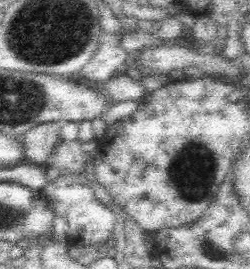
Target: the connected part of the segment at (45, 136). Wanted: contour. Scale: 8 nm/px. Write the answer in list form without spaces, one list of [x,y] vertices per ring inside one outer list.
[[[54,121],[36,125],[29,133],[19,138],[27,164],[44,166],[52,151],[60,143],[65,121]]]

